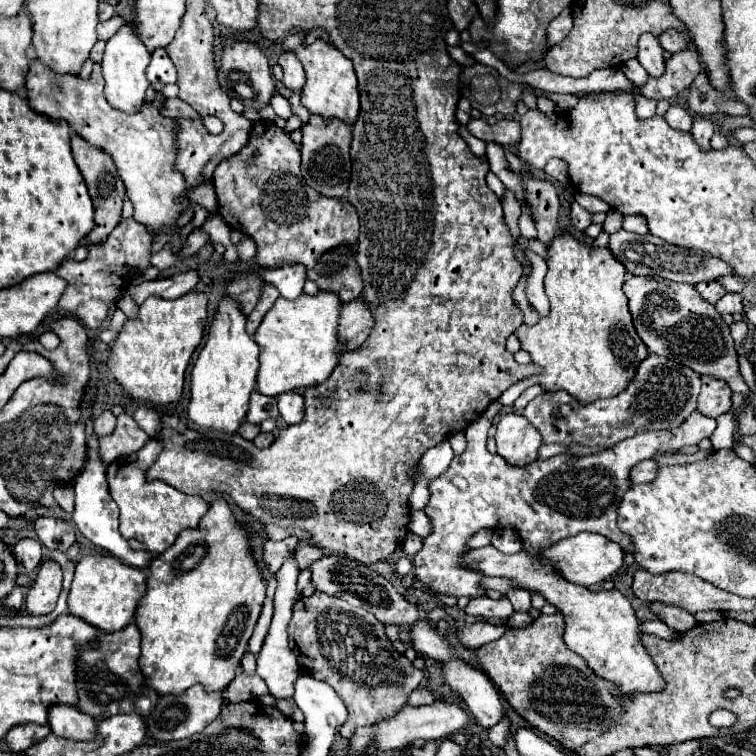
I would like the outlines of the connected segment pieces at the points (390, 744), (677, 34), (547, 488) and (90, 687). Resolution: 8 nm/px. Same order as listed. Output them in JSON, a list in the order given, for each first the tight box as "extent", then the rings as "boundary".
[{"extent":[350,701,472,755],"boundary":[[[434,701],[432,705],[422,705],[422,707],[402,707],[402,711],[396,717],[392,717],[392,719],[388,719],[388,721],[384,721],[380,725],[368,727],[368,729],[358,729],[354,733],[354,737],[350,739],[350,749],[356,755],[362,755],[362,753],[366,753],[368,743],[372,739],[376,739],[378,749],[386,749],[386,751],[388,749],[400,749],[400,747],[412,745],[412,741],[416,741],[416,739],[424,739],[424,741],[430,741],[430,739],[448,739],[454,733],[466,729],[466,725],[470,721],[472,721],[470,711],[466,711],[458,703]]]},{"extent":[660,29,688,53],"boundary":[[[668,29],[660,35],[660,41],[662,41],[662,47],[668,51],[668,53],[678,53],[678,51],[684,51],[686,45],[688,45],[688,35],[684,31],[674,31],[674,29]]]},{"extent":[414,411,716,599],"boundary":[[[696,411],[688,417],[688,421],[684,421],[684,425],[680,425],[672,431],[646,431],[636,437],[620,441],[618,445],[614,445],[612,449],[606,449],[604,453],[596,453],[596,455],[588,455],[588,457],[556,455],[546,461],[538,459],[530,467],[528,465],[514,467],[514,465],[508,465],[500,455],[490,455],[486,448],[490,427],[492,427],[492,421],[484,415],[480,415],[478,421],[472,423],[470,429],[466,429],[466,450],[452,459],[452,465],[446,473],[442,473],[438,479],[432,481],[430,501],[424,507],[426,515],[430,519],[430,525],[432,525],[432,533],[422,541],[422,549],[414,557],[416,579],[420,583],[428,585],[432,591],[436,591],[440,595],[450,595],[456,599],[460,599],[460,597],[475,599],[485,596],[484,590],[480,586],[485,575],[462,565],[462,557],[470,551],[468,541],[484,527],[488,527],[488,529],[492,527],[494,531],[498,527],[512,527],[524,541],[524,549],[532,549],[532,551],[550,547],[550,545],[558,543],[560,539],[572,537],[582,531],[600,533],[600,535],[620,543],[624,551],[632,551],[628,537],[624,537],[624,533],[616,527],[616,511],[618,511],[620,499],[632,487],[632,483],[630,483],[632,467],[644,459],[654,457],[656,453],[674,453],[682,447],[698,445],[702,439],[706,439],[714,433],[716,421],[712,417],[706,417]]]},{"extent":[78,623,160,719],"boundary":[[[130,623],[128,627],[114,633],[100,633],[100,647],[94,647],[80,655],[78,665],[78,709],[96,717],[106,719],[116,713],[132,713],[136,709],[136,701],[140,697],[148,697],[156,703],[160,697],[154,689],[150,689],[140,671],[140,629]]]}]

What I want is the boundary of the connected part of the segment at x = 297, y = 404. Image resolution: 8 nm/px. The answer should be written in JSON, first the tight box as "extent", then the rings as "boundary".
{"extent":[278,391,304,425],"boundary":[[[286,391],[278,395],[278,409],[288,425],[300,423],[304,417],[304,397],[298,391]]]}

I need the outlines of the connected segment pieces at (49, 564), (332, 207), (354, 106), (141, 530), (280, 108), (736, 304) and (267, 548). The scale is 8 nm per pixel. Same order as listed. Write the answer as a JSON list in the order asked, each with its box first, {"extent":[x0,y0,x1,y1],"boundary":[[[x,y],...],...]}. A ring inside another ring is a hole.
[{"extent":[26,561,62,615],"boundary":[[[44,561],[38,571],[38,579],[32,583],[26,595],[26,609],[32,615],[48,615],[54,611],[58,595],[62,591],[62,569],[56,561]]]},{"extent":[212,121,358,269],"boundary":[[[256,121],[250,131],[250,139],[244,149],[234,157],[224,159],[212,175],[214,191],[218,195],[218,213],[236,231],[252,237],[256,241],[254,263],[260,269],[276,269],[292,263],[302,263],[308,269],[314,267],[320,253],[346,243],[356,243],[358,239],[358,213],[346,199],[328,199],[314,189],[310,189],[300,173],[300,145],[292,141],[290,133],[276,127],[274,123]],[[250,153],[258,153],[256,161],[246,165]]]},{"extent":[282,31,360,125],"boundary":[[[296,31],[290,33],[282,47],[286,51],[296,53],[298,61],[302,63],[304,71],[306,71],[306,85],[304,85],[304,93],[302,93],[302,105],[314,113],[314,115],[322,115],[322,117],[338,117],[342,121],[348,121],[348,125],[352,125],[358,117],[358,109],[360,109],[360,95],[358,95],[358,83],[356,83],[356,73],[354,73],[354,65],[348,57],[344,57],[334,45],[330,45],[326,39],[318,37],[314,43],[306,41],[308,33]]]},{"extent":[106,439,208,553],"boundary":[[[150,439],[140,451],[120,457],[106,469],[108,489],[112,499],[120,509],[120,533],[124,539],[138,539],[152,553],[164,553],[176,541],[176,537],[188,529],[198,525],[200,517],[208,511],[208,503],[198,495],[186,495],[174,489],[168,483],[156,483],[146,479],[146,469],[156,461],[162,451],[160,439]]]},{"extent":[270,91,292,119],"boundary":[[[274,91],[272,99],[270,99],[270,105],[274,107],[274,111],[276,111],[276,115],[278,115],[278,117],[284,117],[284,119],[288,119],[288,117],[292,115],[290,101],[288,101],[284,95],[280,95],[278,91]]]},{"extent":[716,293,744,315],"boundary":[[[726,293],[718,303],[716,303],[716,311],[720,315],[734,315],[734,313],[742,313],[744,305],[742,305],[742,297],[738,297],[736,293]]]},{"extent":[262,535,298,573],"boundary":[[[294,535],[286,537],[282,541],[266,541],[264,543],[264,557],[262,557],[262,561],[268,567],[268,571],[276,573],[280,569],[280,565],[284,563],[284,557],[292,555],[296,551],[296,547],[298,547],[298,537],[294,537]]]}]

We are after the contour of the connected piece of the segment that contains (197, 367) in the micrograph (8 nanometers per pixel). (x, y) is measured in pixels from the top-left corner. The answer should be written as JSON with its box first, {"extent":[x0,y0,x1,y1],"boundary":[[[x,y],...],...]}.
{"extent":[188,293,258,433],"boundary":[[[222,293],[216,305],[208,341],[192,367],[192,399],[188,405],[188,415],[200,427],[232,433],[244,421],[258,373],[258,343],[246,333],[246,321],[248,317],[240,309],[240,301]]]}

